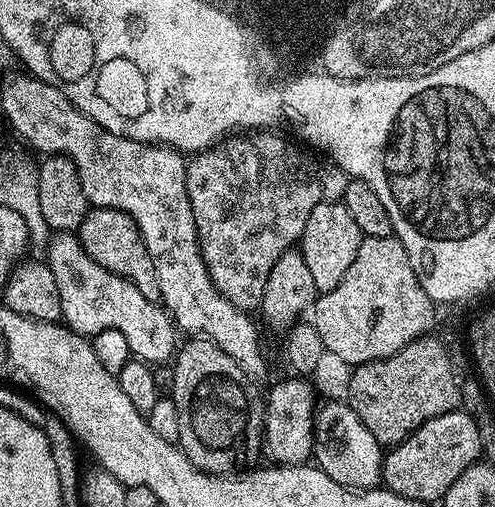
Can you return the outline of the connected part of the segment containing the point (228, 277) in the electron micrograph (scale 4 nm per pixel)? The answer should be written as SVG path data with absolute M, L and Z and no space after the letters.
M251 132L246 136L231 136L212 146L211 149L202 151L190 159L187 165L187 186L189 200L192 202L193 216L196 220L196 236L200 244L200 252L203 254L205 268L208 269L209 276L213 284L217 287L223 297L228 298L238 310L242 312L258 311L263 304L265 296L265 284L269 284L269 272L273 272L273 264L281 260L285 251L292 249L302 239L305 232L305 224L309 224L309 216L313 213L313 208L322 202L338 202L342 199L345 188L349 181L349 175L335 165L330 160L324 160L314 153L308 152L302 145L294 146L287 138L275 134L279 132Z

